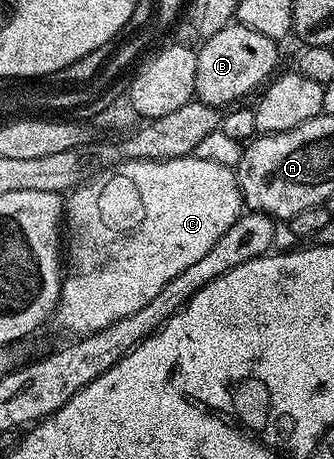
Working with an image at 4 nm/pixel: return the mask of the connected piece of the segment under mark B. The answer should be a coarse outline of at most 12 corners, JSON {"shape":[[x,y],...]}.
{"shape":[[237,22],[197,49],[194,95],[233,105],[269,81],[279,45]]}

